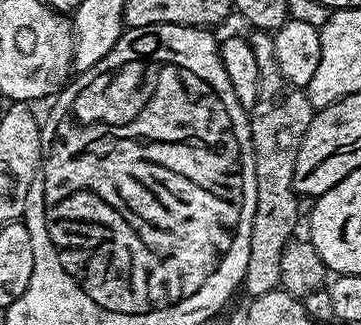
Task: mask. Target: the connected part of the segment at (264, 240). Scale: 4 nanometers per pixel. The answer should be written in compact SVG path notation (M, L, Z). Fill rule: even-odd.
M254 30L248 39L252 46L252 54L256 54L256 66L260 66L260 94L256 98L256 106L249 109L250 137L254 151L256 166L256 214L252 214L252 234L248 246L248 266L244 281L244 292L253 298L260 294L277 292L280 288L280 257L284 255L286 244L295 235L294 227L298 224L298 203L300 197L294 191L294 171L296 170L296 154L300 154L300 142L304 142L304 134L314 117L315 108L310 105L305 91L297 88L284 74L280 74L280 66L276 62L276 46L273 35L269 32Z

